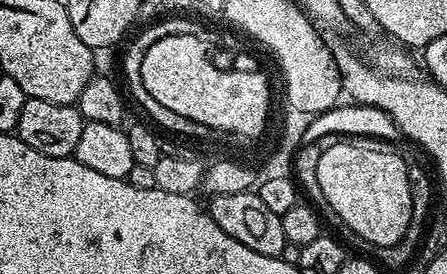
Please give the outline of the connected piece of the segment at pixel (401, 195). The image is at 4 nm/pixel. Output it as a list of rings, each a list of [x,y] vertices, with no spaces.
[[[337,139],[323,156],[319,158],[318,179],[322,187],[324,204],[354,233],[362,237],[367,244],[377,249],[385,249],[389,245],[399,243],[411,223],[413,200],[411,199],[411,183],[409,182],[409,165],[397,153],[388,153],[385,149],[372,149],[372,144],[358,143],[353,139]]]

